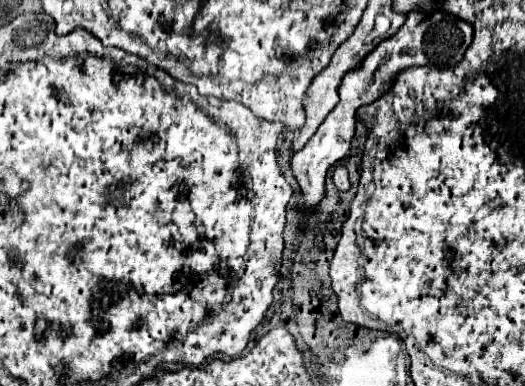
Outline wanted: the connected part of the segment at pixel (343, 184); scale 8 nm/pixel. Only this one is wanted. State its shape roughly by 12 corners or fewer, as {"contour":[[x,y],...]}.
{"contour":[[337,166],[333,182],[341,192],[351,188],[349,172],[345,166]]}

